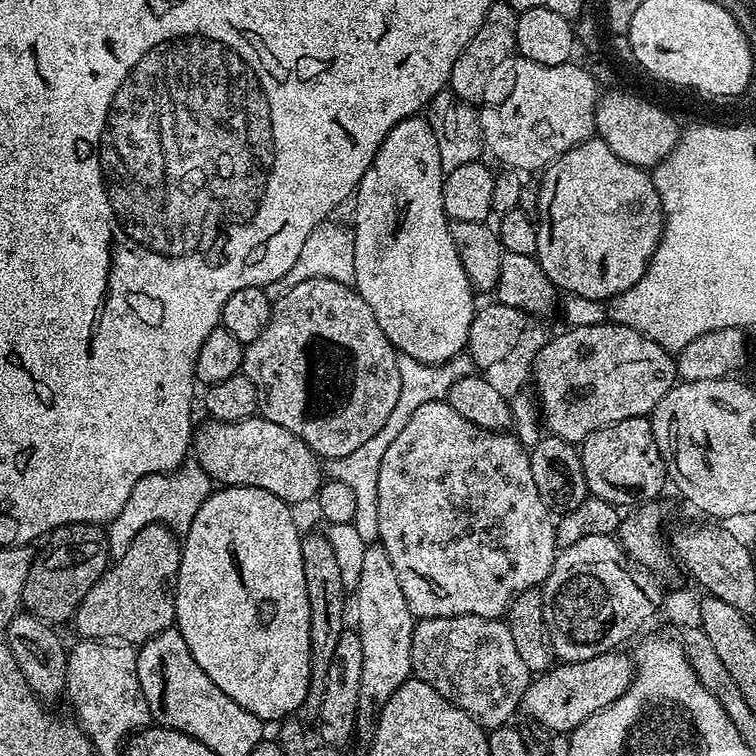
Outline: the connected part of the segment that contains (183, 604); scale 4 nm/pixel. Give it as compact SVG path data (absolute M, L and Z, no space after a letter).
M220 486L209 492L208 496L198 506L198 512L190 522L187 532L183 533L180 545L180 565L176 575L174 594L174 610L176 611L176 631L186 638L186 647L190 649L190 654L194 654L194 662L202 666L206 678L222 690L242 710L250 710L259 720L265 722L279 722L293 714L299 713L307 691L311 684L311 656L310 656L310 603L306 598L306 574L304 573L304 563L302 562L302 546L300 537L302 528L296 525L296 520L292 517L293 509L282 498L274 498L270 490L258 490L250 486Z

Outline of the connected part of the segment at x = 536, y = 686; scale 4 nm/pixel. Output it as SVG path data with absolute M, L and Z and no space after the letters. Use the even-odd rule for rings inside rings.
M624 650L598 654L598 658L586 658L586 662L574 662L573 664L557 663L548 669L547 672L541 672L529 683L526 694L522 701L522 712L525 712L529 721L541 724L553 734L570 734L586 718L598 714L610 702L614 702L628 687L632 684L634 675L634 660L631 655L628 656Z

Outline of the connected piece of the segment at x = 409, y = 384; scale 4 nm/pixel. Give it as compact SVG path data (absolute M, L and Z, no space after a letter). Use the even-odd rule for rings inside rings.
M464 352L448 361L446 365L441 366L418 362L417 359L403 354L397 357L397 362L399 374L398 401L383 424L382 429L378 430L367 442L362 442L362 445L358 446L354 453L346 455L344 458L327 461L326 464L327 477L331 480L345 483L353 491L354 498L357 501L353 524L365 544L377 543L379 541L378 471L382 464L382 457L386 454L386 449L390 446L390 442L394 442L394 439L398 438L403 427L409 422L411 414L414 414L418 407L425 405L426 402L444 400L448 395L449 386L455 380L471 376L476 370L472 357Z

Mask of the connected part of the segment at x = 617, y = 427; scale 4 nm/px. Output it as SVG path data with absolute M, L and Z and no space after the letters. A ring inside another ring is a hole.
M631 416L622 422L614 422L610 426L594 430L594 434L590 434L582 441L578 451L582 470L586 474L589 493L611 504L617 506L632 504L628 506L636 506L641 502L655 501L656 495L664 488L664 480L666 484L664 459L658 450L658 442L654 442L652 421L648 416Z

